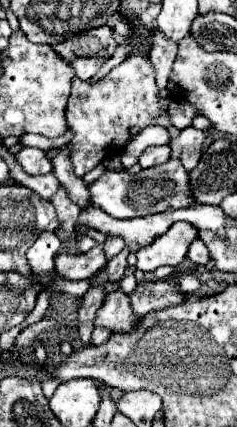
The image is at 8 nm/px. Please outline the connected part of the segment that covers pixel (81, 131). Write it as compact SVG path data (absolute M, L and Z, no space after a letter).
M140 55L140 65L126 65L128 61L124 61L122 65L114 67L104 79L100 79L98 83L90 83L90 81L82 81L78 77L74 77L72 81L72 93L70 93L70 99L68 99L68 105L66 105L66 121L68 121L68 129L72 131L72 141L66 143L64 147L56 147L56 149L48 149L46 155L48 159L54 159L62 149L66 149L70 153L70 161L74 165L74 173L78 177L82 177L84 173L88 173L92 167L96 167L100 161L108 159L108 157L114 157L114 155L120 155L124 151L124 147L146 127L150 125L160 125L164 129L168 129L170 133L170 139L176 139L176 133L180 133L170 117L168 117L168 111L162 109L160 105L160 99L158 99L158 85L154 81L154 69L152 69L152 63L148 57L142 57Z

